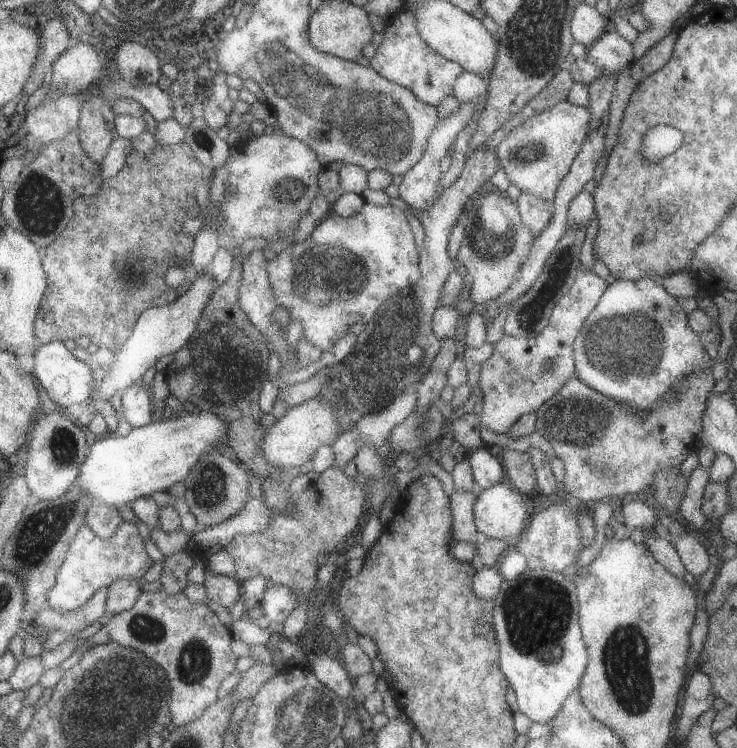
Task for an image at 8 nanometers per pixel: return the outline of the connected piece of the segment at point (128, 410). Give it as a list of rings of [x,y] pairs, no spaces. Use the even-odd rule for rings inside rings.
[[[139,382],[131,384],[121,392],[123,422],[129,422],[133,428],[147,426],[151,422],[153,410],[155,406],[151,404],[151,396]]]

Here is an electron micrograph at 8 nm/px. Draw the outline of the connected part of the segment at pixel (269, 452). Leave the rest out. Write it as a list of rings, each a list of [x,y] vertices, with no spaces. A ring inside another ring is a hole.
[[[311,398],[299,406],[291,406],[291,410],[287,410],[271,428],[265,428],[259,456],[279,470],[289,470],[311,460],[317,448],[331,446],[339,438],[339,432],[335,404],[323,404],[319,398]]]

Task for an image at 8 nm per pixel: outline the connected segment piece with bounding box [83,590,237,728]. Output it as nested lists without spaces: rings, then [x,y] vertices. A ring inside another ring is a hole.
[[[141,592],[137,602],[113,616],[103,628],[97,626],[93,632],[85,632],[85,646],[121,644],[125,648],[139,650],[153,660],[169,678],[169,712],[171,724],[183,728],[195,722],[213,702],[217,702],[219,684],[231,672],[235,672],[235,656],[229,650],[233,642],[231,632],[217,620],[207,604],[191,602],[183,592]]]

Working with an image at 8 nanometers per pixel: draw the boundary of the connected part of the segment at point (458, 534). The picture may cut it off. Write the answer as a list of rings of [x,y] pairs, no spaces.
[[[477,490],[453,492],[449,500],[451,508],[451,538],[453,542],[477,542],[477,528],[473,520],[473,504]]]

